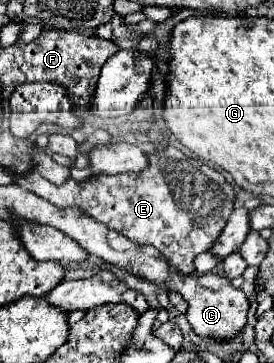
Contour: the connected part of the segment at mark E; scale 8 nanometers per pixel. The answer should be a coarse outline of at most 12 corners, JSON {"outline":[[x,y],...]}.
{"outline":[[174,146],[138,174],[16,182],[78,208],[180,274],[236,202],[216,168]]}

